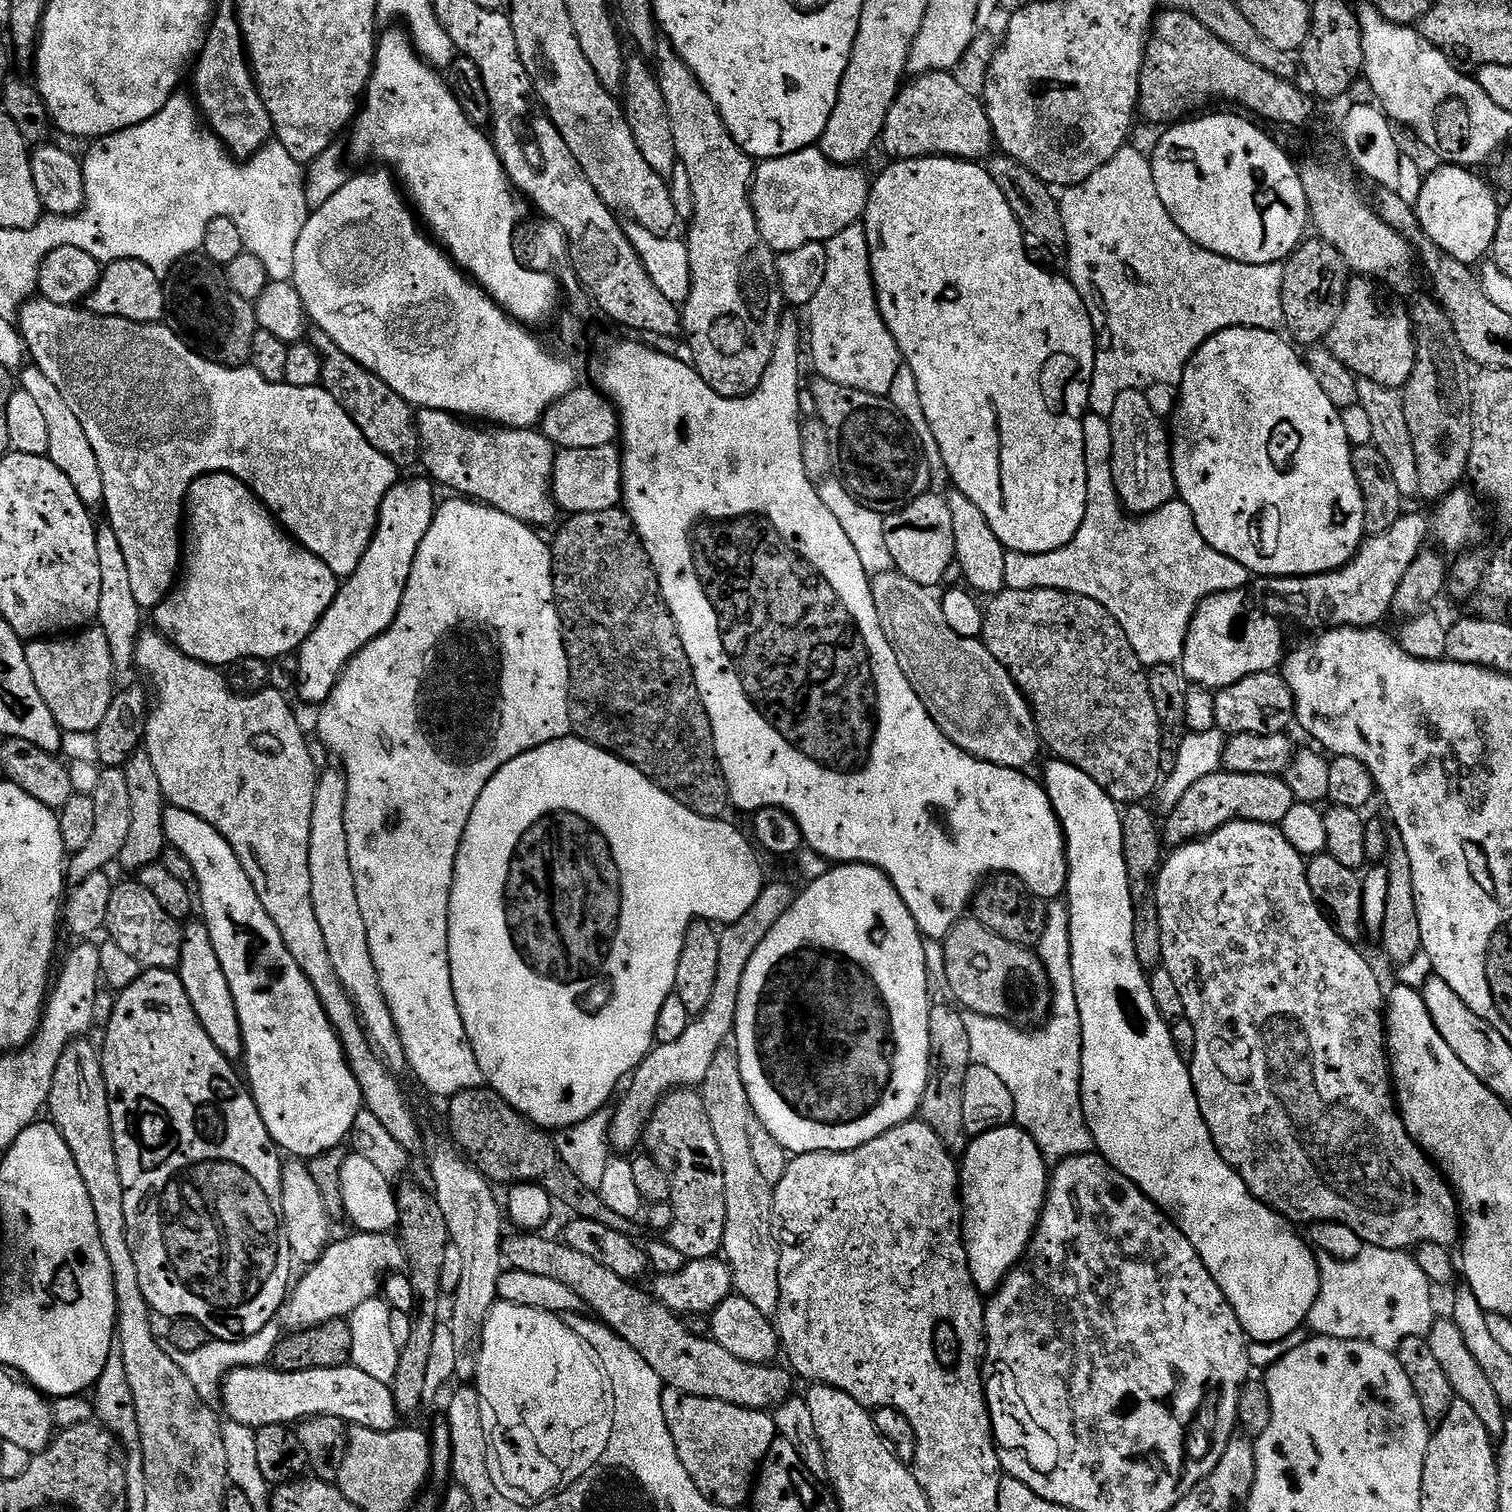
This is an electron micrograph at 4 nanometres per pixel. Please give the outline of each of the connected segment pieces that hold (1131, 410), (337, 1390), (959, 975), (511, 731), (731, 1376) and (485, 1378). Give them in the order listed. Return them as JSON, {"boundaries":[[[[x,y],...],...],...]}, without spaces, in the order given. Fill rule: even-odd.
{"boundaries":[[[[1124,390],[1109,416],[1112,476],[1121,504],[1134,516],[1148,515],[1177,497],[1173,476],[1171,435],[1167,423],[1150,407],[1145,391]]],[[[271,1366],[234,1368],[224,1377],[218,1400],[224,1403],[223,1415],[228,1420],[254,1429],[271,1424],[292,1426],[309,1416],[333,1416],[349,1426],[379,1432],[392,1432],[402,1424],[391,1387],[355,1366],[301,1372],[277,1372]]],[[[974,918],[959,920],[942,943],[946,958],[946,978],[952,991],[951,999],[961,1009],[1008,1020],[1017,1026],[1040,1026],[1048,1019],[1048,1013],[1052,1011],[1052,983],[1046,974],[1044,963],[1031,947],[1015,944],[994,934]]],[[[452,498],[439,505],[436,517],[430,522],[430,530],[426,530],[426,538],[422,538],[422,546],[418,546],[418,554],[414,558],[414,566],[410,570],[410,578],[406,582],[406,590],[402,594],[402,606],[392,623],[382,635],[376,636],[365,646],[357,656],[353,656],[340,675],[340,681],[334,686],[330,694],[326,711],[328,711],[328,732],[320,736],[320,740],[333,752],[340,756],[344,763],[342,775],[346,778],[346,846],[350,848],[350,870],[354,872],[354,890],[358,890],[358,906],[362,909],[362,919],[366,922],[366,938],[370,944],[370,958],[374,958],[374,970],[378,970],[378,982],[382,982],[382,994],[386,994],[386,1002],[390,1006],[390,1014],[394,1014],[394,1024],[398,1034],[402,1038],[404,1053],[408,1058],[407,1067],[412,1068],[414,1075],[420,1079],[420,1084],[425,1088],[425,1093],[444,1095],[449,1098],[460,1091],[471,1088],[485,1087],[482,1066],[478,1066],[478,1058],[474,1058],[474,1050],[470,1046],[470,1038],[466,1034],[466,1026],[462,1026],[462,1014],[458,1014],[458,1002],[454,998],[454,986],[450,978],[450,954],[448,953],[448,907],[450,906],[450,894],[454,886],[454,870],[458,858],[458,846],[462,834],[466,834],[466,822],[470,822],[470,814],[474,814],[474,802],[482,790],[486,790],[486,782],[506,766],[514,758],[526,754],[543,744],[549,744],[555,740],[562,740],[573,735],[572,716],[568,713],[568,655],[564,649],[564,631],[560,625],[560,610],[556,603],[556,591],[554,590],[554,578],[552,577],[552,549],[546,543],[535,527],[518,522],[518,518],[510,518],[510,514],[502,514],[497,508],[489,508],[487,504],[481,504],[471,498]],[[397,816],[396,824],[388,825],[388,819]]],[[[526,1231],[516,1235],[520,1236],[509,1235],[502,1244],[507,1267],[526,1274],[539,1274],[541,1278],[554,1278],[554,1282],[562,1282],[562,1286],[574,1290],[595,1319],[614,1329],[634,1346],[634,1350],[638,1350],[638,1354],[642,1354],[642,1358],[646,1358],[646,1366],[658,1374],[665,1386],[687,1396],[761,1410],[775,1409],[777,1404],[789,1399],[793,1377],[787,1371],[784,1373],[777,1366],[742,1362],[742,1358],[734,1358],[734,1354],[722,1350],[722,1346],[707,1335],[695,1336],[684,1325],[687,1323],[677,1313],[661,1306],[655,1296],[636,1288],[640,1286],[631,1280],[618,1278],[618,1274],[602,1266],[602,1262],[594,1262],[594,1258],[581,1254],[559,1239],[551,1240],[545,1234]]],[[[505,1300],[497,1301],[491,1308],[483,1327],[483,1344],[474,1386],[493,1422],[488,1430],[488,1456],[494,1484],[501,1489],[513,1488],[508,1490],[521,1492],[516,1494],[532,1502],[541,1501],[548,1489],[557,1489],[556,1484],[562,1482],[564,1468],[572,1462],[564,1460],[568,1452],[564,1446],[572,1442],[576,1430],[580,1432],[592,1424],[602,1424],[600,1420],[606,1416],[604,1400],[610,1394],[608,1380],[594,1350],[590,1350],[590,1346],[586,1346],[586,1342],[582,1342],[582,1338],[578,1338],[578,1334],[574,1334],[574,1330],[570,1330],[557,1313],[534,1310]]]]}

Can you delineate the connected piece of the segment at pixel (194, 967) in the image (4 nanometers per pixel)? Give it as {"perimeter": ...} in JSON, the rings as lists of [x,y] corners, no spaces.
{"perimeter":[[[196,918],[185,923],[182,931],[184,941],[180,951],[178,975],[186,990],[186,998],[190,998],[190,1006],[194,1006],[198,1022],[202,1022],[202,1030],[210,1034],[210,1042],[218,1046],[218,1050],[226,1059],[239,1061],[242,1056],[242,1045],[234,994],[230,994],[230,982],[226,982],[226,974],[222,974],[222,962],[218,962],[218,954],[214,954],[214,946],[210,942],[210,930],[203,919]]]}

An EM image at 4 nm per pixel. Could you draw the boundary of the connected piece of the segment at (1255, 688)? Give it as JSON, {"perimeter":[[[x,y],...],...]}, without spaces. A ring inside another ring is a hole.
{"perimeter":[[[1259,672],[1253,676],[1242,678],[1234,682],[1229,688],[1221,688],[1216,692],[1214,702],[1214,718],[1216,727],[1225,734],[1270,734],[1271,732],[1284,732],[1287,724],[1293,723],[1296,714],[1296,702],[1292,697],[1290,686],[1283,675],[1276,672]]]}

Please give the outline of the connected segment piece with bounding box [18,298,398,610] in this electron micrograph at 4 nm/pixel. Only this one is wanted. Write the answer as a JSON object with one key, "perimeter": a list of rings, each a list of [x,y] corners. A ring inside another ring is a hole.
{"perimeter":[[[29,298],[20,306],[18,327],[24,336],[24,345],[28,347],[31,363],[58,386],[62,398],[78,414],[78,422],[82,422],[82,430],[86,430],[86,439],[98,457],[98,470],[102,470],[102,490],[104,491],[103,511],[108,511],[106,523],[118,534],[118,542],[122,545],[122,554],[126,554],[126,566],[130,570],[130,583],[134,590],[134,598],[142,610],[155,610],[168,597],[178,580],[182,568],[182,525],[186,520],[186,501],[190,486],[199,476],[209,472],[231,472],[240,481],[247,484],[256,497],[264,503],[264,507],[276,517],[276,523],[299,542],[306,550],[310,550],[337,578],[346,578],[358,570],[358,562],[362,562],[362,554],[372,541],[372,535],[378,522],[378,514],[382,506],[382,498],[396,485],[398,467],[387,457],[379,453],[366,440],[362,430],[351,420],[351,415],[321,386],[314,388],[299,388],[289,384],[271,384],[255,372],[252,367],[227,368],[207,360],[195,351],[193,345],[177,334],[167,323],[143,324],[130,322],[126,318],[113,316],[95,316],[84,306],[70,304],[55,304],[43,298]]]}

